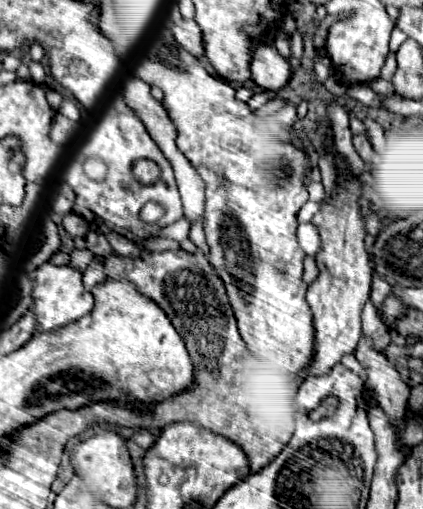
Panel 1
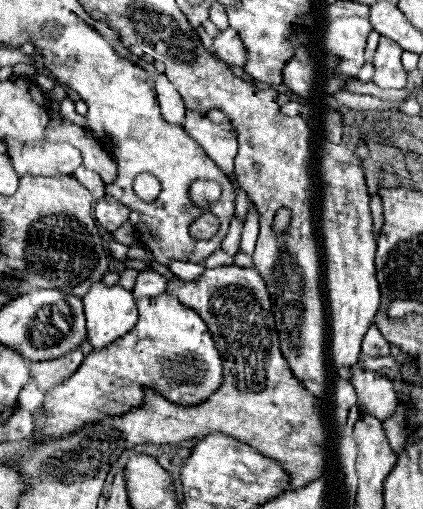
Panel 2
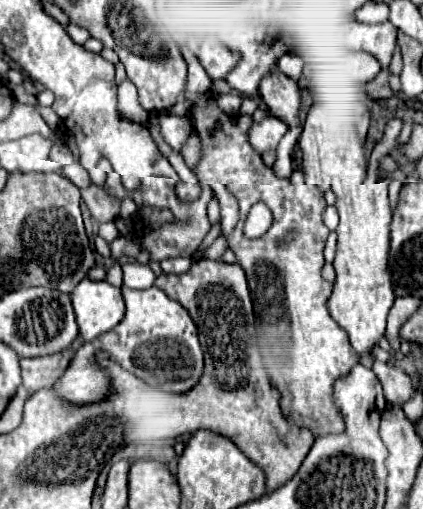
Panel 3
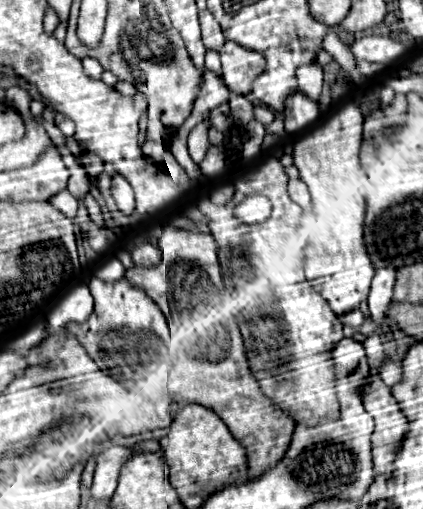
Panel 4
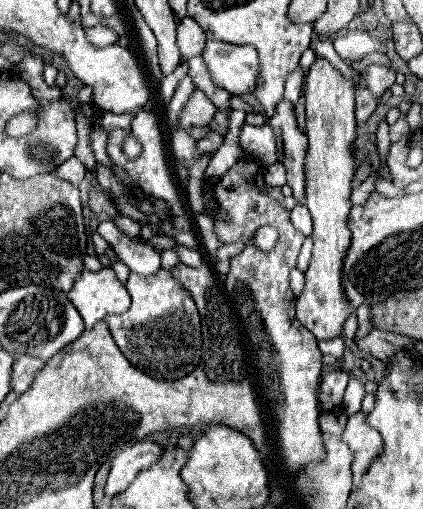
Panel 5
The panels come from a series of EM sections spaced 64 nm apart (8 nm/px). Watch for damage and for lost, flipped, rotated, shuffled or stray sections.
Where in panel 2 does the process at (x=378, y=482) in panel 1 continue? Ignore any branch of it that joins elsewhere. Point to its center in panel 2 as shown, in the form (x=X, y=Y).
(x=376, y=461)

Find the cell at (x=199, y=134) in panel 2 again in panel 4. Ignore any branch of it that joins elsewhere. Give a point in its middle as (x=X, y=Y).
(x=198, y=143)

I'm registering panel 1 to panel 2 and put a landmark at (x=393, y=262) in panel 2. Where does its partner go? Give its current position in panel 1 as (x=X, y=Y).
(x=385, y=250)

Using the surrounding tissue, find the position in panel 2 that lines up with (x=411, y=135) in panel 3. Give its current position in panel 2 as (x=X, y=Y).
(x=393, y=130)

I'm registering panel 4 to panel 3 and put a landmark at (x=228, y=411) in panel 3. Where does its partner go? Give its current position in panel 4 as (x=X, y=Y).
(x=213, y=383)

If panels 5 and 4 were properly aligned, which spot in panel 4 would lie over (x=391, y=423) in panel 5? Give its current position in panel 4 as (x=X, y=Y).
(x=407, y=393)

